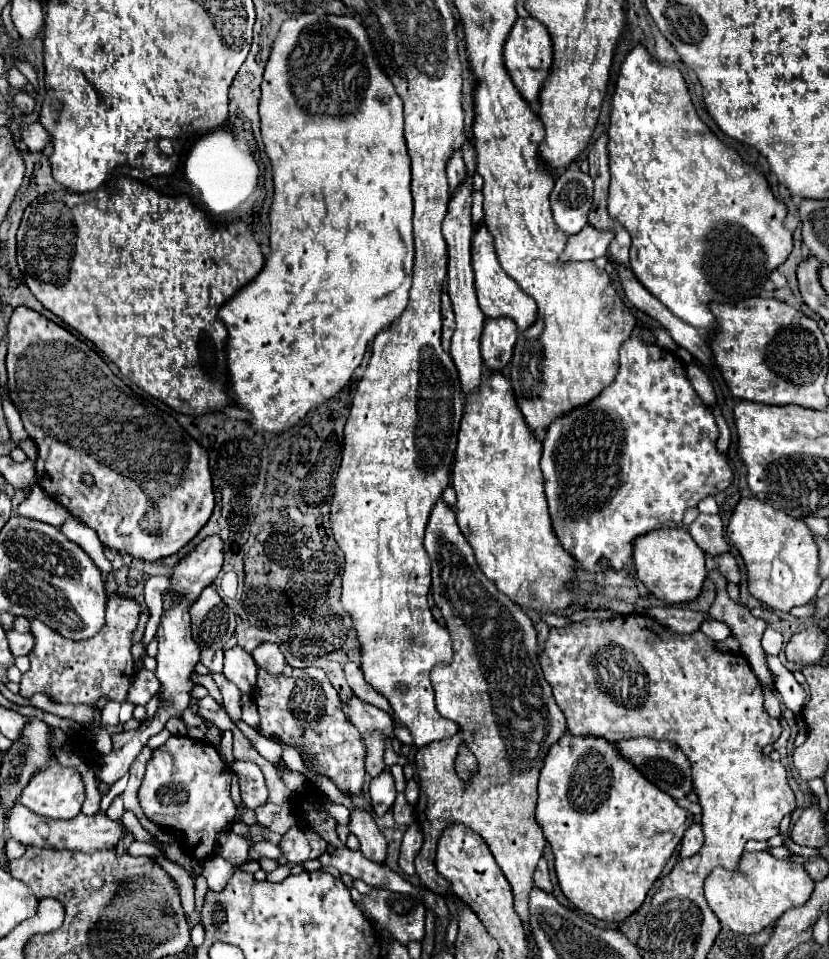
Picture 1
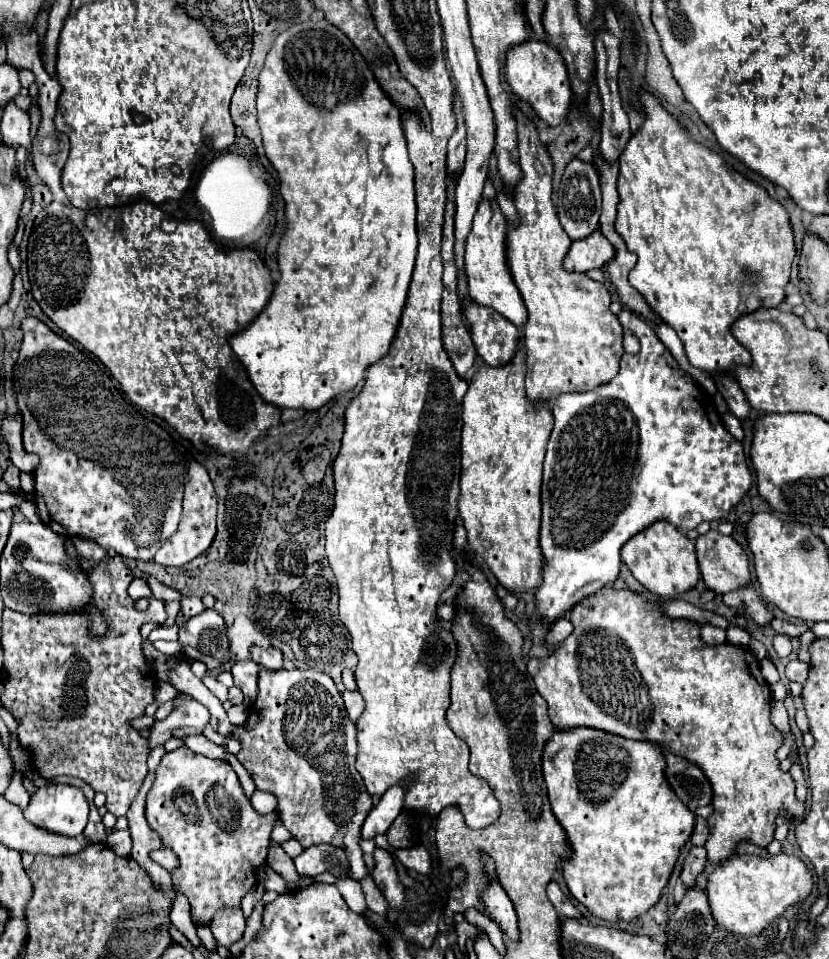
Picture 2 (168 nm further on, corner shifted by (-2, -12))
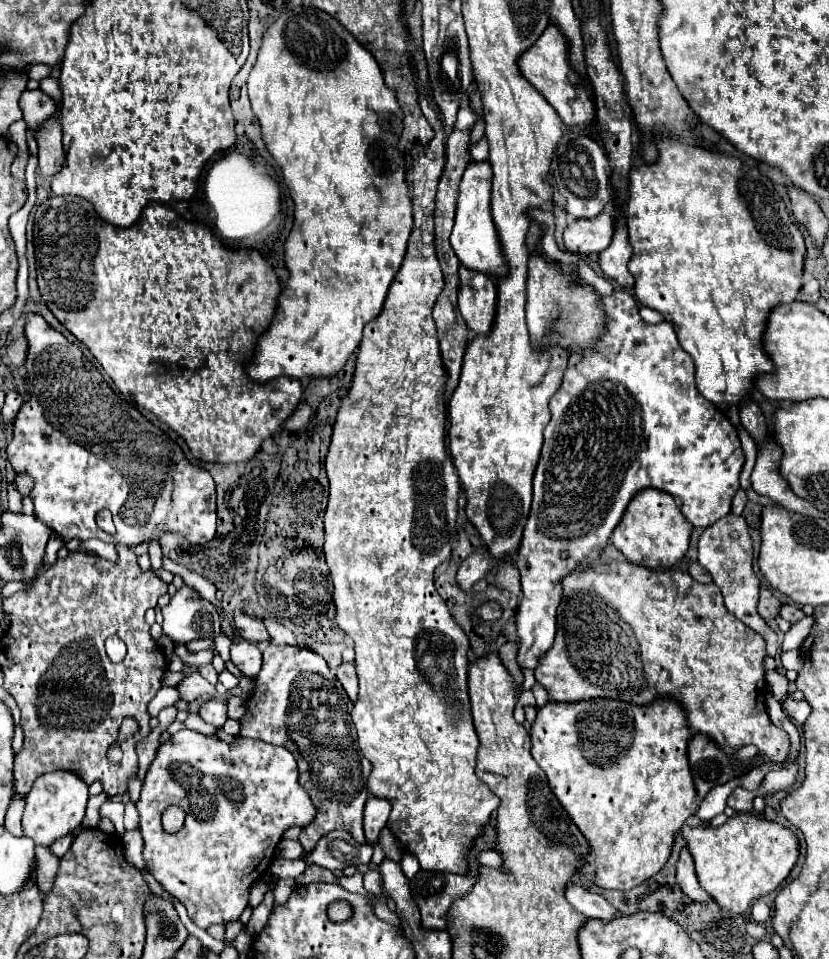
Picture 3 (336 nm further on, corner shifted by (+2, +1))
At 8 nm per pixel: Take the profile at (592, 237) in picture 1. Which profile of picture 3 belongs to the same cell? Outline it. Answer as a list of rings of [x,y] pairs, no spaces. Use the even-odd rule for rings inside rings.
[[[604,209],[592,219],[576,219],[564,231],[564,245],[572,253],[600,253],[604,251],[614,235],[612,209]]]

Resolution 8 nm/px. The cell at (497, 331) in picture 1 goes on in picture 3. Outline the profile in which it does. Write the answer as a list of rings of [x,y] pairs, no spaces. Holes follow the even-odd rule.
[[[460,263],[458,273],[460,273],[460,291],[458,291],[460,313],[466,325],[474,333],[488,333],[496,315],[494,311],[496,309],[496,285],[486,273],[468,269],[462,263]]]

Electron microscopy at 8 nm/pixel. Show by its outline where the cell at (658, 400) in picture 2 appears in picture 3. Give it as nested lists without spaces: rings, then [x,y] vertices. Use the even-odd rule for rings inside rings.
[[[614,291],[608,297],[600,299],[600,305],[604,309],[604,331],[602,335],[582,351],[578,363],[570,365],[568,371],[564,373],[564,381],[562,387],[558,389],[558,393],[550,399],[550,413],[552,419],[548,423],[548,427],[544,429],[544,445],[542,445],[542,453],[540,453],[540,461],[534,473],[534,499],[532,499],[532,509],[530,509],[530,517],[528,523],[524,527],[524,535],[520,541],[518,551],[514,553],[514,563],[520,571],[522,577],[522,601],[518,605],[518,613],[516,613],[516,633],[518,633],[518,667],[520,669],[530,669],[534,671],[540,665],[540,659],[550,651],[552,643],[554,643],[554,633],[556,633],[556,609],[560,605],[560,581],[572,571],[572,569],[580,569],[580,567],[588,567],[592,563],[600,561],[600,551],[608,545],[608,539],[614,531],[614,527],[618,525],[620,517],[624,515],[630,499],[646,487],[656,487],[662,489],[666,493],[670,493],[672,497],[680,499],[684,503],[684,517],[696,527],[696,529],[706,529],[710,527],[714,521],[718,521],[720,517],[728,515],[732,509],[732,499],[736,495],[736,491],[740,489],[738,477],[740,471],[744,467],[744,453],[740,447],[740,439],[738,439],[738,431],[736,427],[728,421],[728,417],[716,409],[708,399],[700,397],[696,383],[694,383],[694,369],[692,369],[692,359],[688,357],[688,353],[684,353],[684,349],[680,349],[680,343],[676,341],[676,333],[672,329],[672,325],[668,325],[666,321],[650,325],[646,321],[642,321],[642,317],[638,315],[638,303],[632,295],[624,293],[624,291]]]

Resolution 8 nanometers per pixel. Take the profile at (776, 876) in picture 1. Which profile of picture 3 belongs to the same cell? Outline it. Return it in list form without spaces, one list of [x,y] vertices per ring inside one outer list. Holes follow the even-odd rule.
[[[738,811],[722,827],[684,825],[682,837],[694,857],[700,885],[722,909],[738,915],[744,915],[746,909],[762,895],[776,891],[798,861],[796,835],[788,827],[766,817],[756,817],[750,811]]]

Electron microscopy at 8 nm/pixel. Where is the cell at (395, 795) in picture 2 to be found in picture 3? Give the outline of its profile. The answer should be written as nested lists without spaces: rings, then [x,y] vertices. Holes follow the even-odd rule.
[[[372,797],[364,809],[364,835],[368,843],[378,841],[380,831],[386,827],[390,815],[390,803],[386,799]]]

